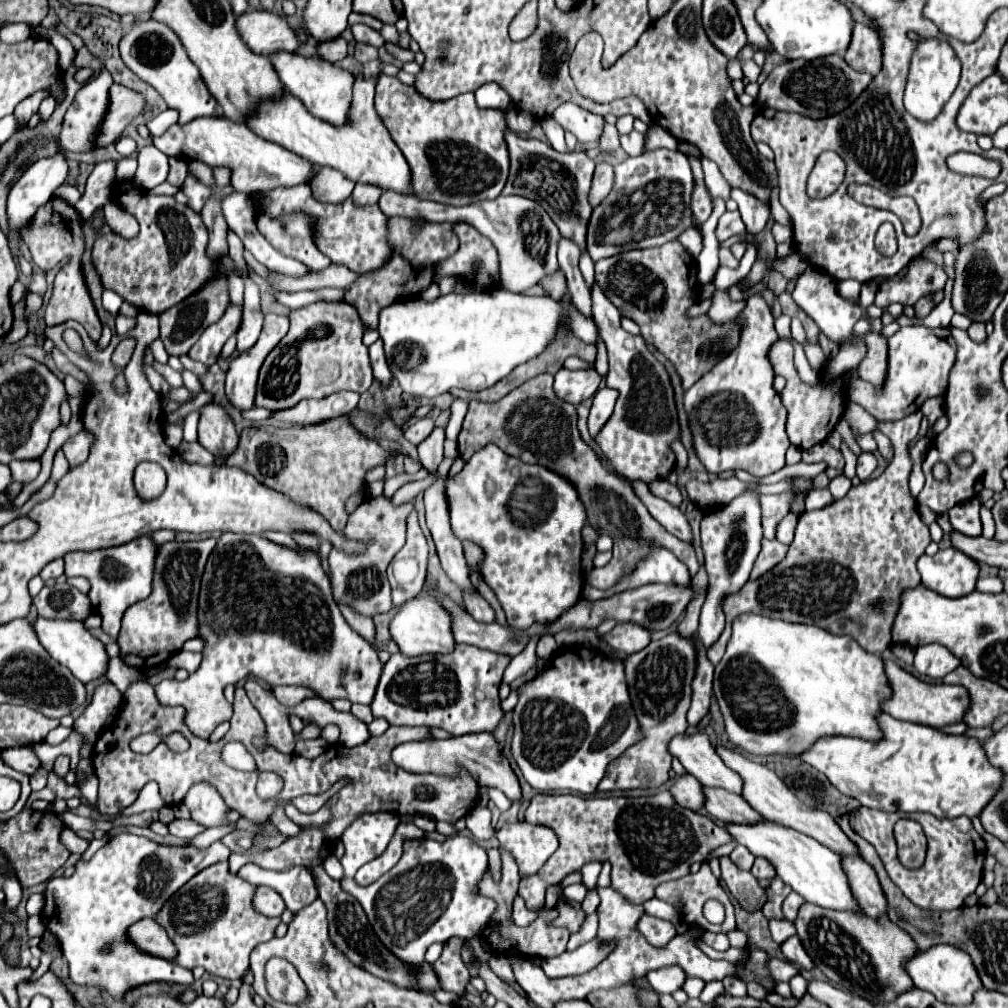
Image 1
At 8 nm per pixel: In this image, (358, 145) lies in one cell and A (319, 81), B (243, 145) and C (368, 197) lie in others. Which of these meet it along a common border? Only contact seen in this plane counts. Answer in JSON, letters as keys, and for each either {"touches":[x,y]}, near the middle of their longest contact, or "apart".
{"A":{"touches":[319,117]},"B":{"touches":[276,143]},"C":{"touches":[370,183]}}

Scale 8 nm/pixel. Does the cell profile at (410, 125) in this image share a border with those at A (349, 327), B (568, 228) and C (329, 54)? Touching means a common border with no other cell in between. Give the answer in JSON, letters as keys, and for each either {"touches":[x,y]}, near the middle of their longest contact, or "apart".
{"A":"apart","B":{"touches":[509,160]},"C":"apart"}

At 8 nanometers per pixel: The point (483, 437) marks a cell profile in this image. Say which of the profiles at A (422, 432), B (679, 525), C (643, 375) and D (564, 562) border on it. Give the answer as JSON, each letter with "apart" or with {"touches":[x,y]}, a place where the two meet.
{"A":"apart","B":{"touches":[654,517]},"C":{"touches":[620,474]},"D":{"touches":[539,466]}}

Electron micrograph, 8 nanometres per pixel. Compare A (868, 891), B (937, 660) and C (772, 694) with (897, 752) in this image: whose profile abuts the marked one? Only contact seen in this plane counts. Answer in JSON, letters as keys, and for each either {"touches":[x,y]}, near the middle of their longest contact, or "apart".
{"A":"apart","B":"apart","C":{"touches":[850,735]}}

